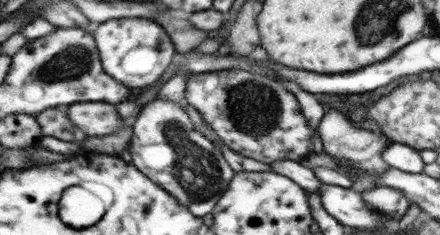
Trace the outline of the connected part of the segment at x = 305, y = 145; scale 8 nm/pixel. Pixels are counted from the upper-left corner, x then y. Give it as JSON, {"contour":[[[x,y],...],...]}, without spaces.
{"contour":[[[231,68],[230,70],[218,70],[206,73],[190,73],[186,86],[186,101],[194,107],[204,122],[208,124],[220,140],[232,151],[254,159],[263,164],[281,162],[282,160],[302,159],[312,149],[312,129],[306,125],[306,119],[300,111],[300,105],[296,97],[280,87],[278,81],[252,73],[252,69],[244,70]]]}

